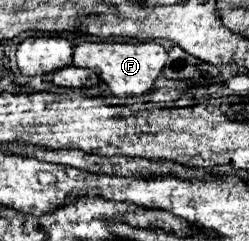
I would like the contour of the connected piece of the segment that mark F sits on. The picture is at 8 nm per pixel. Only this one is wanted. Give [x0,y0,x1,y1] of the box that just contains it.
[73,42,167,96]

